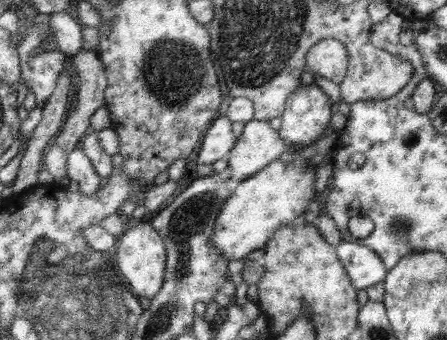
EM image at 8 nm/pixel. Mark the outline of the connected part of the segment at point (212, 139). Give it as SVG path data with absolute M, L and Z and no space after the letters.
M220 117L204 138L204 146L199 154L200 165L214 165L222 160L229 160L236 149L239 137L234 132L234 121Z

